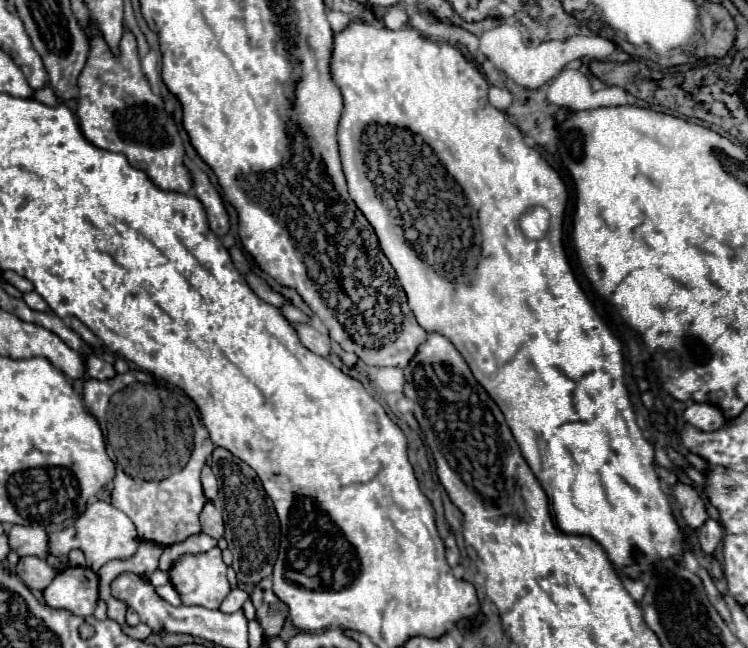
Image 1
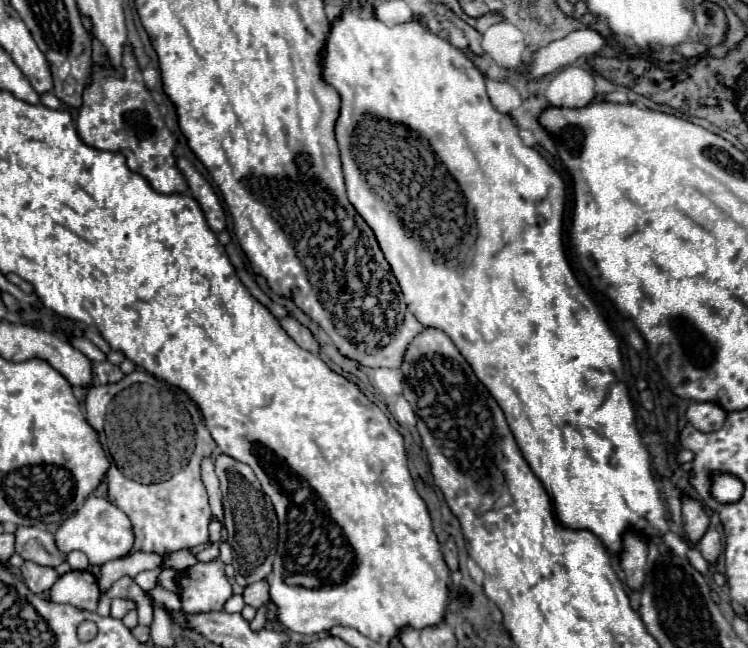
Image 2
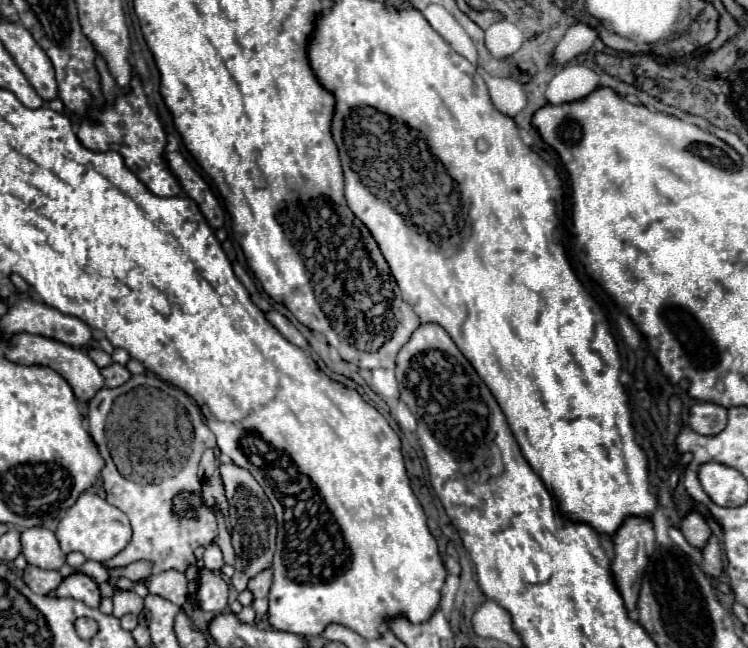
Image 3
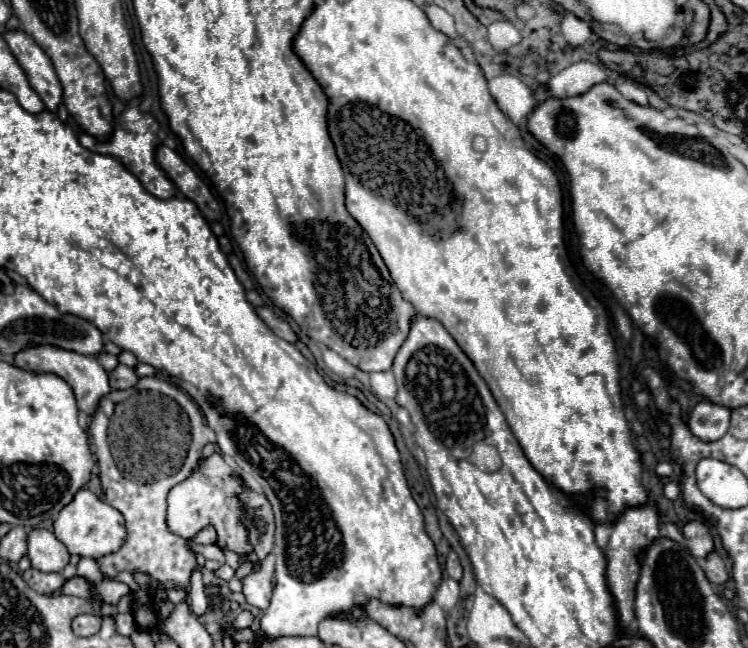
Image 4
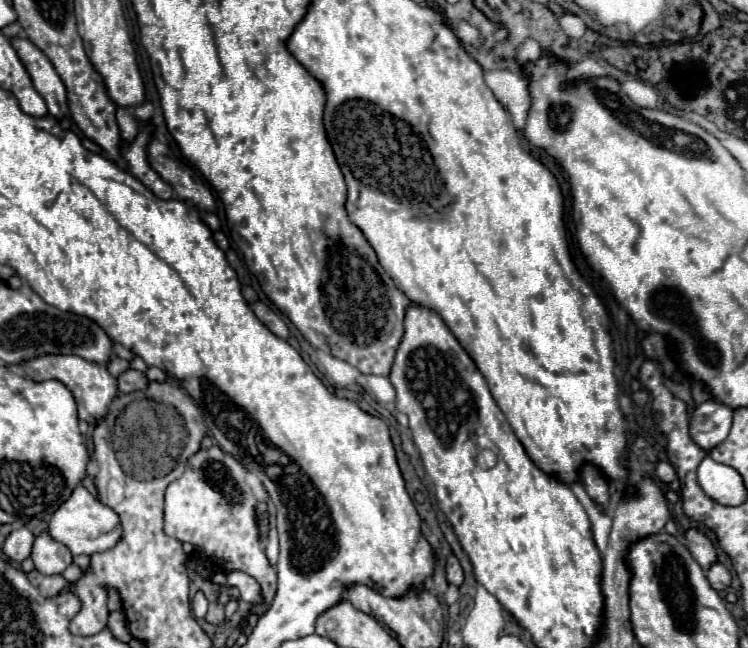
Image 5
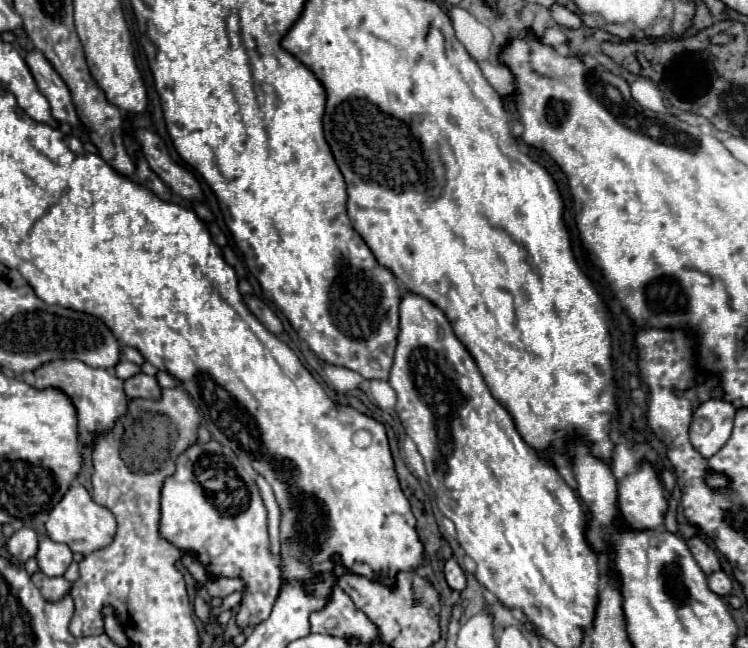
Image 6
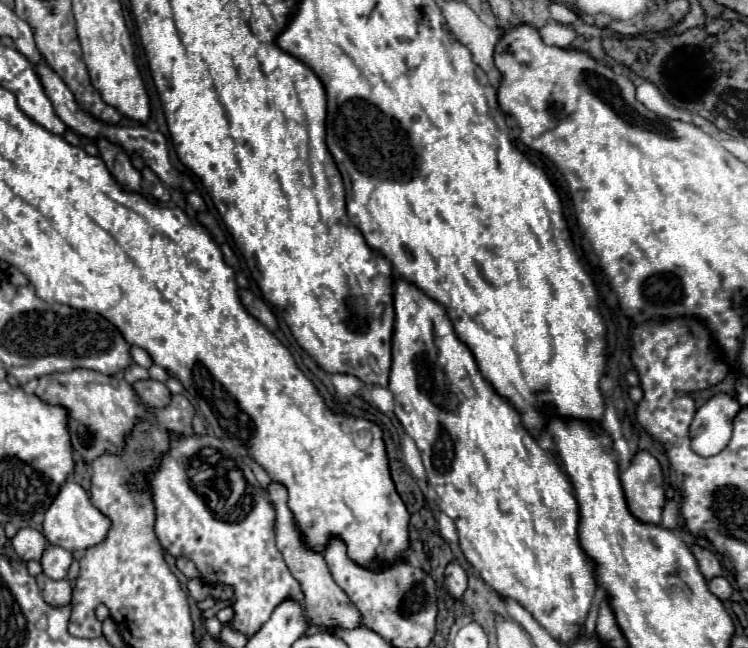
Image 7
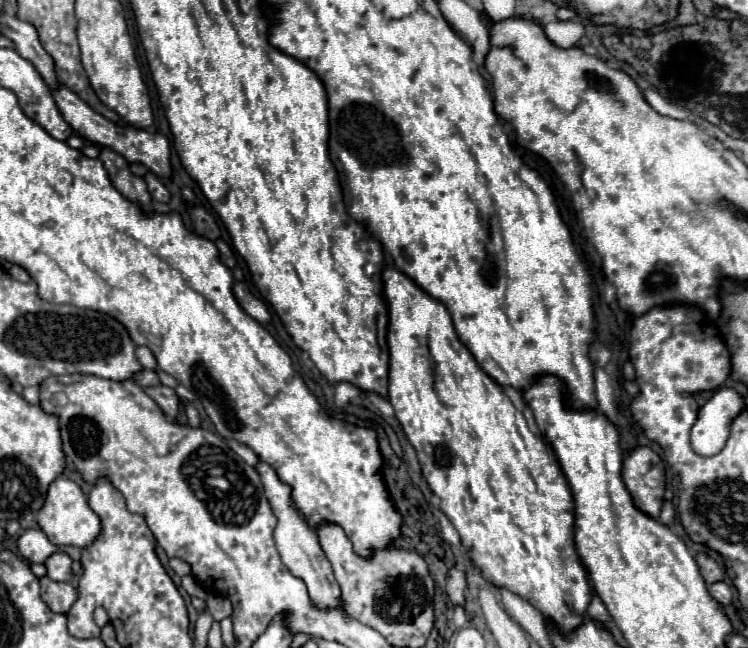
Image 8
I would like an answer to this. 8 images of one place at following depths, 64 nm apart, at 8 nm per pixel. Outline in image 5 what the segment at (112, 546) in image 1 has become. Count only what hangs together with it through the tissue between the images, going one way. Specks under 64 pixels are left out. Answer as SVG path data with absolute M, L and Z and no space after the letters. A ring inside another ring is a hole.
M76 486L70 494L70 498L52 514L48 522L48 534L66 544L72 554L86 554L92 556L96 552L104 552L112 548L120 540L120 520L116 512L108 506L104 506L98 498L94 498L84 486Z

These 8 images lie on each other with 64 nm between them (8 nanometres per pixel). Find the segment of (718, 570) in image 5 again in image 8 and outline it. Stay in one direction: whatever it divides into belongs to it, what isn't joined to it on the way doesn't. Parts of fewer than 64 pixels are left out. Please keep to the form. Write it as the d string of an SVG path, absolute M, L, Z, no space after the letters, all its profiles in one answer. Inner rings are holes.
M726 582L710 584L710 586L708 586L708 592L710 592L710 596L712 596L720 606L730 606L730 602L732 602L732 590L728 588Z

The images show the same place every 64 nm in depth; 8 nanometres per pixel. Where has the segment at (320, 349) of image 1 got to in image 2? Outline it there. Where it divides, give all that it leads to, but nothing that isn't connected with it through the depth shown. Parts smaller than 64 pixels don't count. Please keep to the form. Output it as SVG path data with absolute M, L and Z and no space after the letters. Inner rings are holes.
M280 318L278 320L280 322L280 326L286 330L286 334L300 346L300 348L304 348L304 350L310 350L310 352L318 352L320 348L318 348L318 342L312 338L312 334L302 326L302 324L298 324L296 320L292 320L292 318Z

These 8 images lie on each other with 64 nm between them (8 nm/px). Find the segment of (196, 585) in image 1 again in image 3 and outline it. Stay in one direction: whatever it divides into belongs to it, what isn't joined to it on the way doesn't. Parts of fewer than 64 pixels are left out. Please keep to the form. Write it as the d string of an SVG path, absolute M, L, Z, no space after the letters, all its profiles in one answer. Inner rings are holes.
M200 570L200 588L196 592L200 610L222 612L228 606L228 584L216 576L212 570Z

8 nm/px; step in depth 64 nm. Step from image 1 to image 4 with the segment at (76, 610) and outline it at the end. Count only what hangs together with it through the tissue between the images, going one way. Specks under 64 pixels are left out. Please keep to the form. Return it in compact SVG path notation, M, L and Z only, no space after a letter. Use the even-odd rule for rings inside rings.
M80 576L66 580L66 584L62 588L62 594L72 594L72 596L80 596L80 598L88 598L88 592L90 592L90 582Z

